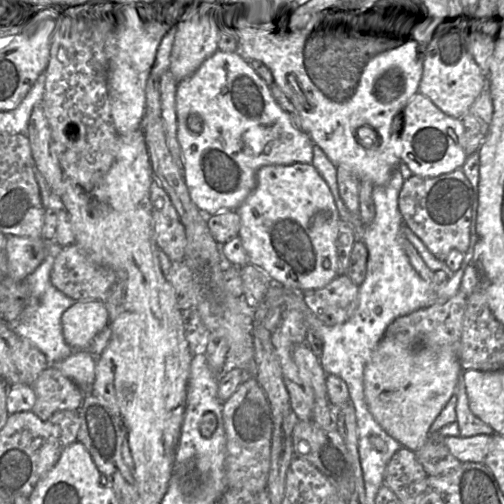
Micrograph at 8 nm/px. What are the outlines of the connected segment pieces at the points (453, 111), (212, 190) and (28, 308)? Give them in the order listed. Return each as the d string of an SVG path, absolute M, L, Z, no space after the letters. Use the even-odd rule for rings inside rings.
M461 10L451 16L440 18L425 46L419 93L428 97L445 114L462 118L484 89L487 89L487 78L479 67L471 47L468 18Z
M216 51L196 72L178 82L176 111L185 182L191 200L205 216L236 210L253 190L261 167L311 163L313 160L314 142L310 136L295 127L290 116L276 103L270 86L255 72L249 61L237 52ZM191 115L201 120L202 130L199 133L188 129L187 121Z
M46 240L47 255L42 263L25 278L27 286L26 304L14 321L9 322L10 328L20 337L33 343L47 358L48 364L55 364L69 357L74 349L67 345L62 333L61 318L63 313L76 301L59 291L51 282L50 274L54 260L62 246Z

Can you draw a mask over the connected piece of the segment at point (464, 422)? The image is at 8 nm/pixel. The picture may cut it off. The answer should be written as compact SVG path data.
M462 374L459 377L455 392L457 395L456 421L460 430L460 437L493 435L493 428L471 412Z

